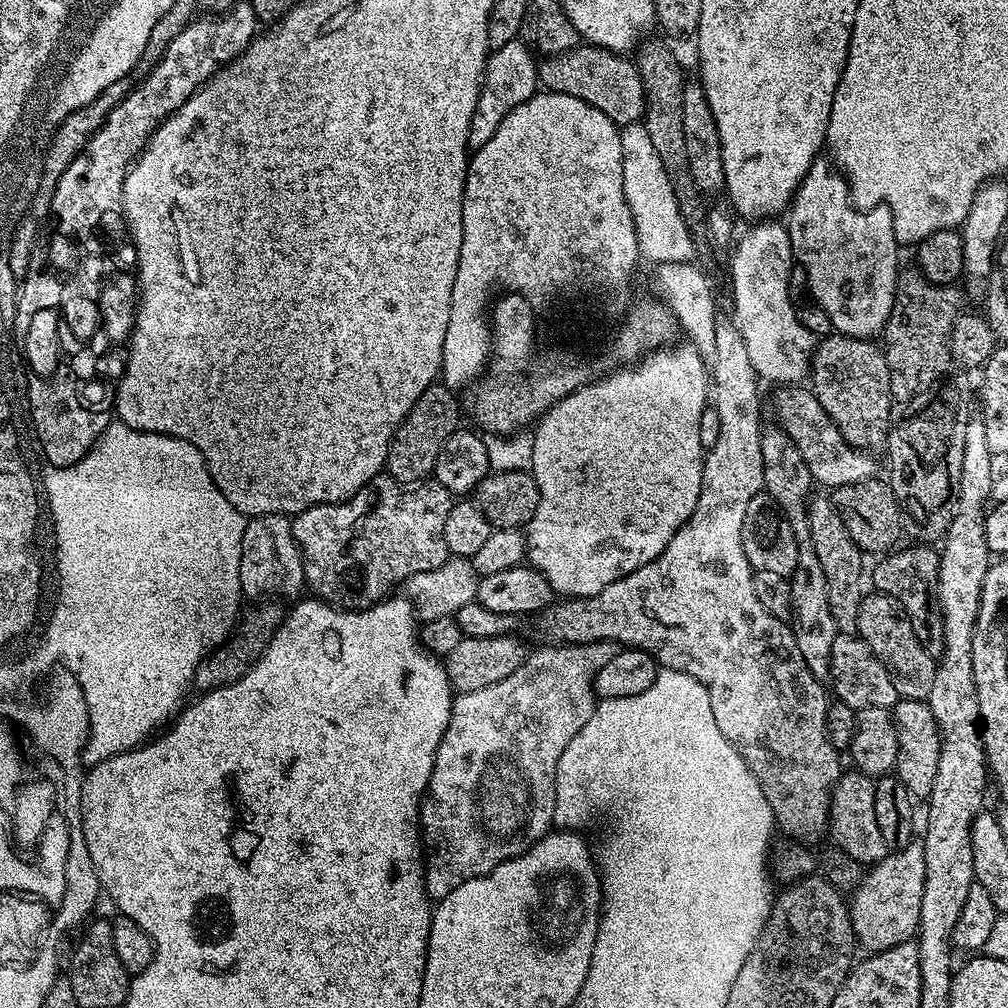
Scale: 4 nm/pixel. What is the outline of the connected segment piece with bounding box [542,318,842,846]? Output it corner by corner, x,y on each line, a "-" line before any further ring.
723,318
717,319
713,332
714,352
710,359
710,405
714,410
718,410
720,427
718,440
712,448
707,449
704,458
702,490
698,494
698,506
694,506
694,514
690,514
690,518
674,534
674,538
670,538
666,550
662,554
658,554
658,558
638,566
638,570
634,570
622,578
610,582
610,586
606,586
606,590
602,590
598,594
577,596
565,599
563,602
553,603
552,607
544,609
542,619
544,619
545,630
556,639
553,641
559,642
561,645
597,644
606,640
615,642
620,646
638,648
641,652
648,652
650,655
655,656
665,669
674,672
685,672
690,674
690,678
702,682
702,686
706,686
706,690
710,694
710,706
714,706
714,722
718,722
718,730
722,730
722,734
734,745
738,750
738,754
746,762
746,766
758,778
758,782
764,788
766,802
770,802
770,810
775,823
779,827
781,824
792,835
789,837
793,841
803,842
805,845
812,846
812,843
823,832
825,835
829,831
828,805
832,802
832,788
842,775
842,767
840,768
841,753
830,742
830,738
826,734
826,714
830,703
829,693
826,688
826,693
824,693
824,688
820,685
823,683
806,666
806,662
798,650
795,631
785,621
774,618
766,610
766,606
762,606
762,602
758,602
758,594
754,594
754,569
752,569
750,562
746,558
746,550
742,550
742,538
744,537
744,519
748,513
748,504
753,498
761,495
764,488
762,423
760,424
760,386
762,384
754,367
750,364
743,336
739,329
735,327
733,321
728,318
726,320
723,320

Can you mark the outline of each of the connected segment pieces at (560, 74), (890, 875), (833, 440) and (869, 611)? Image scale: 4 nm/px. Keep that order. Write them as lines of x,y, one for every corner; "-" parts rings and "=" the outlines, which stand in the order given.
584,42
569,52
541,59
538,64
538,80
549,92
570,94
593,104
618,126
634,124
643,117
646,97
639,67
633,61
631,64
628,59
627,55
=
909,842
871,865
863,873
860,887
850,896
850,911
855,943
869,953
912,940
920,926
922,890
926,882
926,858
920,842
=
784,386
776,396
776,412
780,415
779,423
784,432
790,434
794,446
806,458
813,481
817,485
825,484
828,490
835,490
843,484
853,484
862,480
873,479
877,475
876,460
871,451
852,448
842,438
838,426
822,410
818,398
804,386
=
873,591
871,595
865,595
861,599
855,631
860,639
871,646
874,654
887,668
901,681
904,679
908,683
899,685
898,692
901,697
927,697
936,677
937,661
924,649
924,644
914,634
909,613
901,608
900,603
883,592

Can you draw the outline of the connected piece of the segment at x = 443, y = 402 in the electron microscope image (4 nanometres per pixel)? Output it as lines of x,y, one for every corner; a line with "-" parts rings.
437,382
422,390
422,398
414,402
414,406
406,414
406,418
396,427
392,435
392,444
388,448
387,475
391,476
401,486
416,486
427,481
435,473
438,454
442,454
442,446
446,446
446,438
454,434
461,427
460,404
456,401
457,393
449,385

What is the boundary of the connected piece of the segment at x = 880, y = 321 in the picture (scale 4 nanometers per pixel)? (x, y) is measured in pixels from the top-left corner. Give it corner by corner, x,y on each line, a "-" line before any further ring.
817,158
806,170
787,209
786,227
795,263
808,275
814,299
830,314
833,329
842,336
872,338
883,333
896,297
894,222
885,204
863,210
852,203
848,182
831,159

